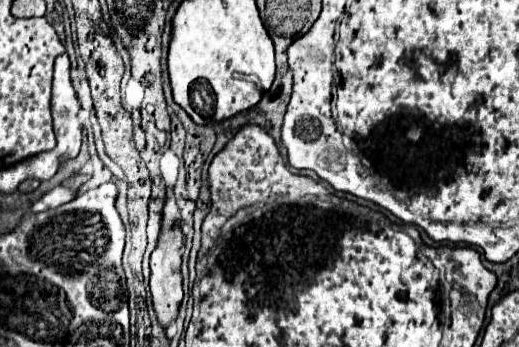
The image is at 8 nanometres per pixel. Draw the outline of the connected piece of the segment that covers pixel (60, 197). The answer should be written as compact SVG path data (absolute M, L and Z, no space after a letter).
M58 185L54 191L48 191L46 195L42 195L30 209L32 209L34 213L46 211L46 209L54 209L54 207L58 207L58 205L62 205L62 203L72 201L74 195L76 195L74 191L70 191L70 189L62 187L62 185Z

